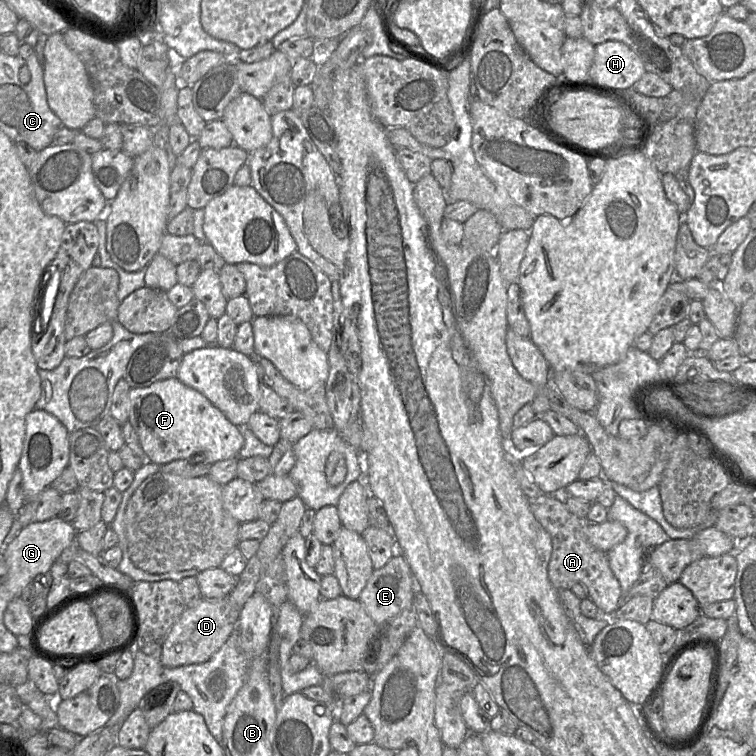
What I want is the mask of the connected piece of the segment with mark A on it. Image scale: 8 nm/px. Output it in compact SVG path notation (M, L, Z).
M562 493L561 495L544 494L539 499L531 501L532 511L535 518L551 537L552 551L548 563L549 580L557 590L571 589L573 584L582 583L588 590L588 598L595 603L600 614L603 616L611 616L622 604L622 593L619 581L609 566L607 554L594 548L587 540L584 533L584 527L586 523L591 522L571 513L565 504L565 498L565 493Z

